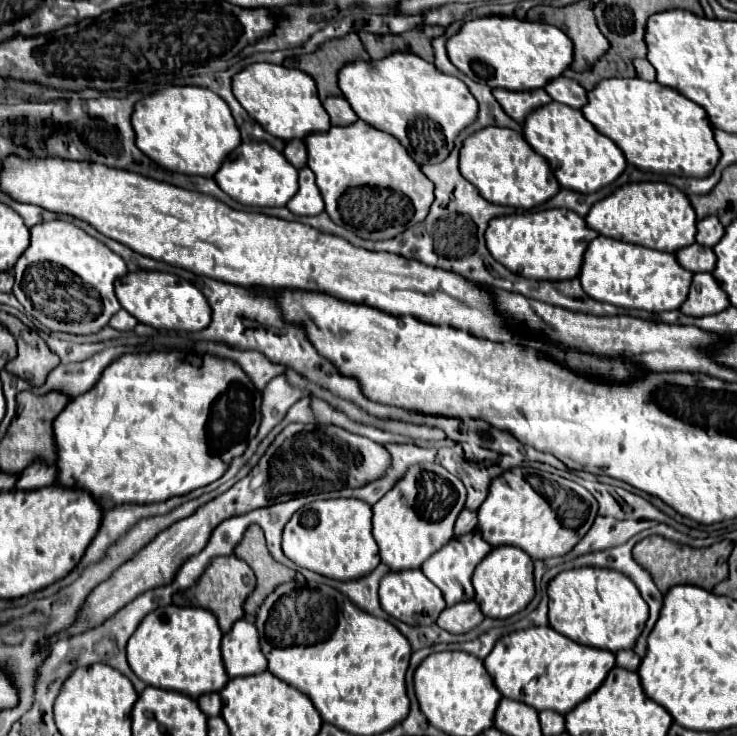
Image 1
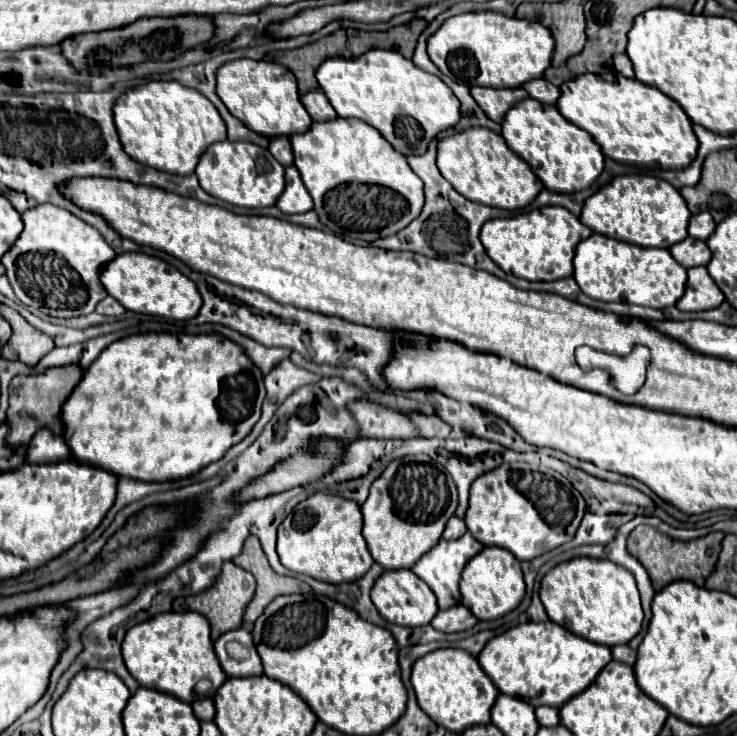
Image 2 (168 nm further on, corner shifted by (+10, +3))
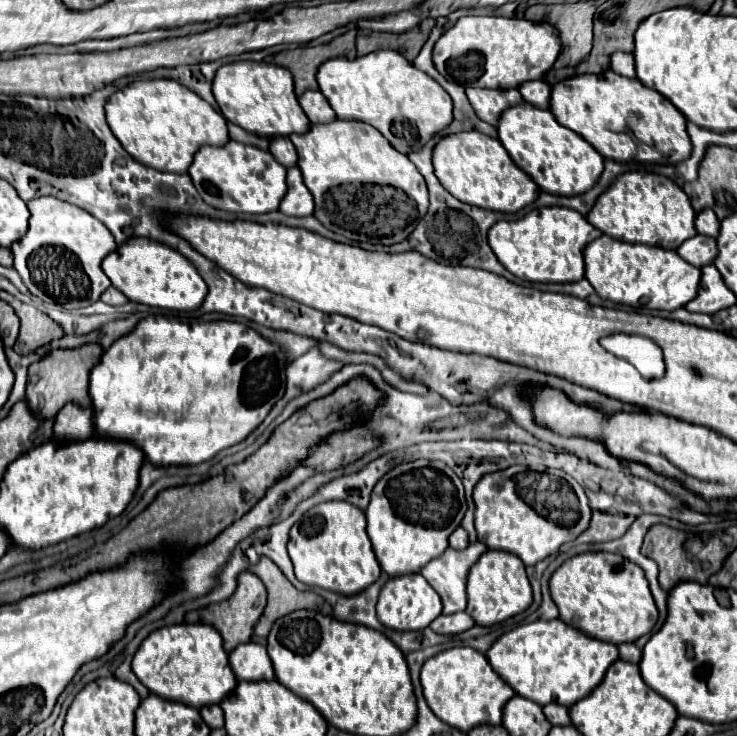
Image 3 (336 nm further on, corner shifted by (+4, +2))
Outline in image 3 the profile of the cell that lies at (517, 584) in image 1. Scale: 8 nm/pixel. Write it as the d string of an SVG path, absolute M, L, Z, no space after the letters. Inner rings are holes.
M487 551L479 557L467 577L467 615L477 621L477 625L501 623L531 605L531 585L525 575L525 565L519 557L507 551Z

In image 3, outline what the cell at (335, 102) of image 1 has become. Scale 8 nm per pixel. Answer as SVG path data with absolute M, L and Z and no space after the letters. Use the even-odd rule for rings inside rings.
M305 91L299 97L299 105L311 123L329 123L337 117L327 99L319 91Z

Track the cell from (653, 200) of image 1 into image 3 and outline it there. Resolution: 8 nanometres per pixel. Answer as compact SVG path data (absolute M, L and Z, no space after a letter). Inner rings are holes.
M627 171L619 175L597 197L587 219L591 221L591 225L613 239L627 243L645 243L663 249L677 249L683 241L697 235L693 225L695 211L685 191L669 177L647 171Z

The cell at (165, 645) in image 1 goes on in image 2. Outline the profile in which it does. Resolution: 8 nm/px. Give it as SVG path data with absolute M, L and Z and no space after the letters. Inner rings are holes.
M163 612L141 624L135 624L125 634L121 644L123 660L131 676L147 688L167 692L179 700L193 702L205 696L213 696L215 690L227 680L221 670L219 660L213 652L213 640L209 632L209 622L199 612ZM207 680L207 688L199 688L199 682Z

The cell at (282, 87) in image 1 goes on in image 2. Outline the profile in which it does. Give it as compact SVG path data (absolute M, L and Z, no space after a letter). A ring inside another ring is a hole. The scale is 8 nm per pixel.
M239 58L223 64L217 70L217 94L227 110L239 118L247 128L263 136L291 136L307 132L313 120L299 100L297 80L291 70L275 62L257 62L251 58Z

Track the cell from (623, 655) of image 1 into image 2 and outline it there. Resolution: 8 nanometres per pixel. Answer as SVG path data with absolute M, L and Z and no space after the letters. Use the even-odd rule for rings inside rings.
M613 646L611 654L613 654L613 660L623 662L627 666L633 666L635 658L637 658L637 652L633 648L629 648L629 646Z

